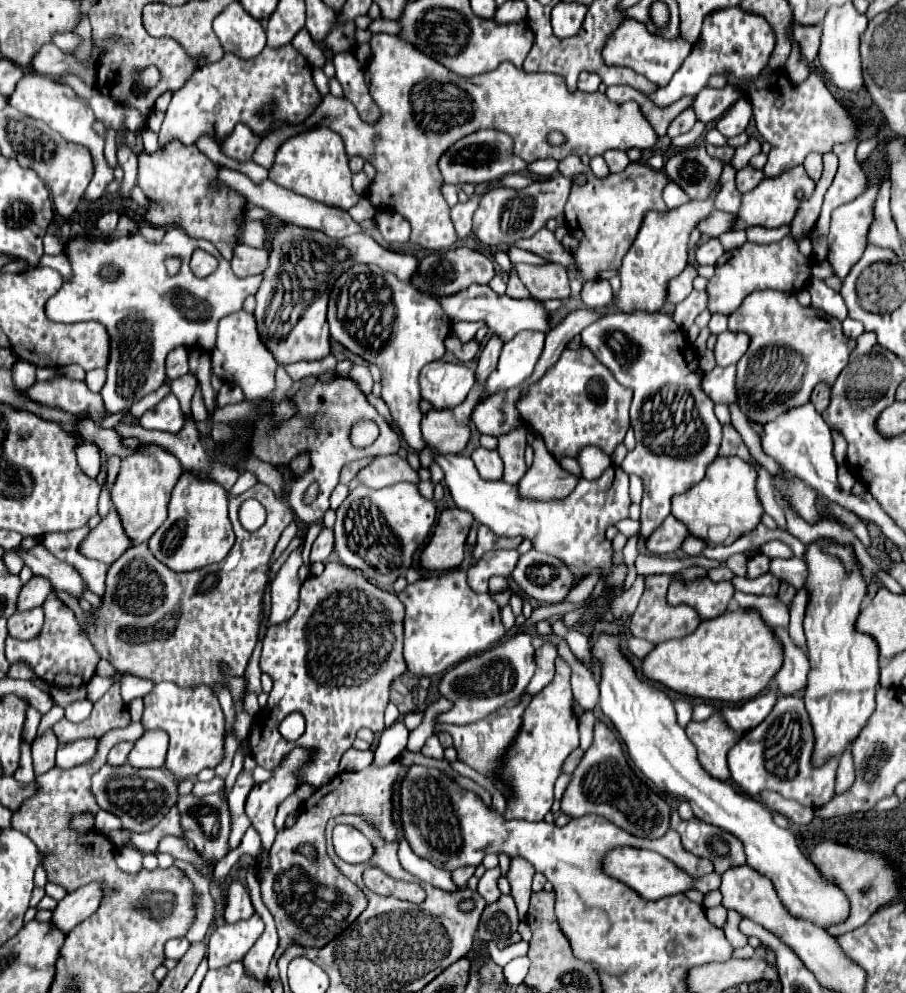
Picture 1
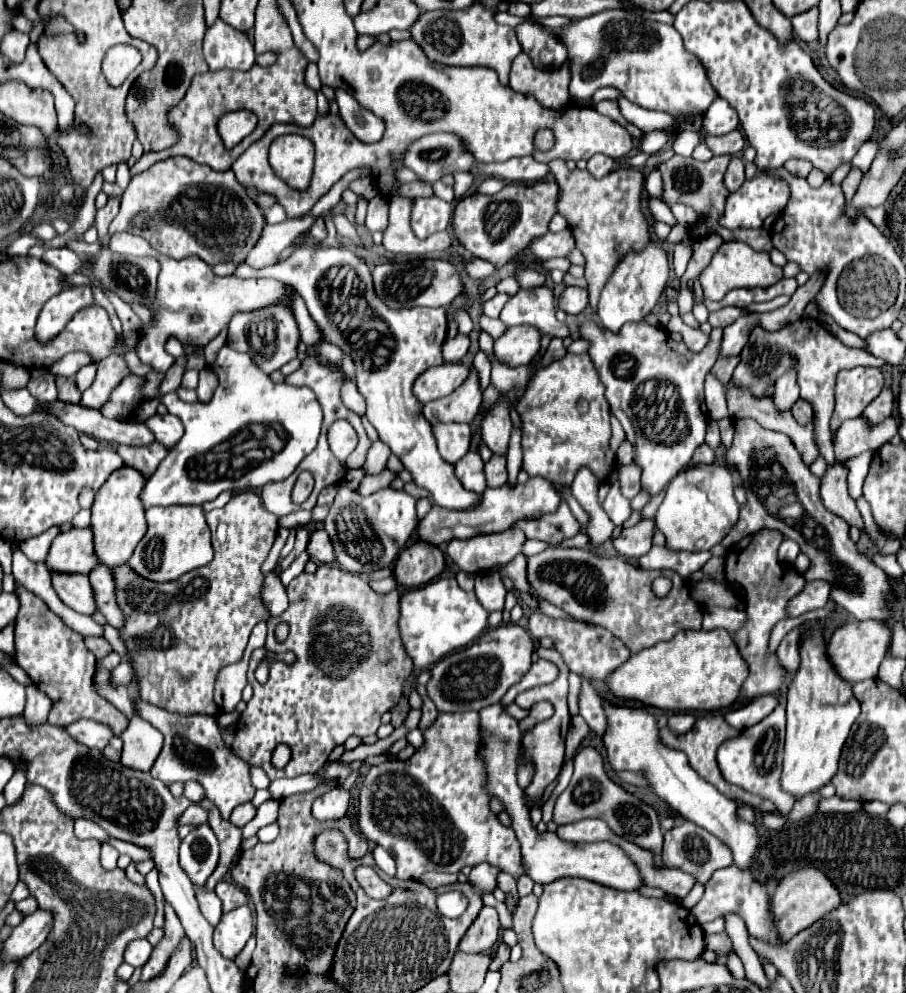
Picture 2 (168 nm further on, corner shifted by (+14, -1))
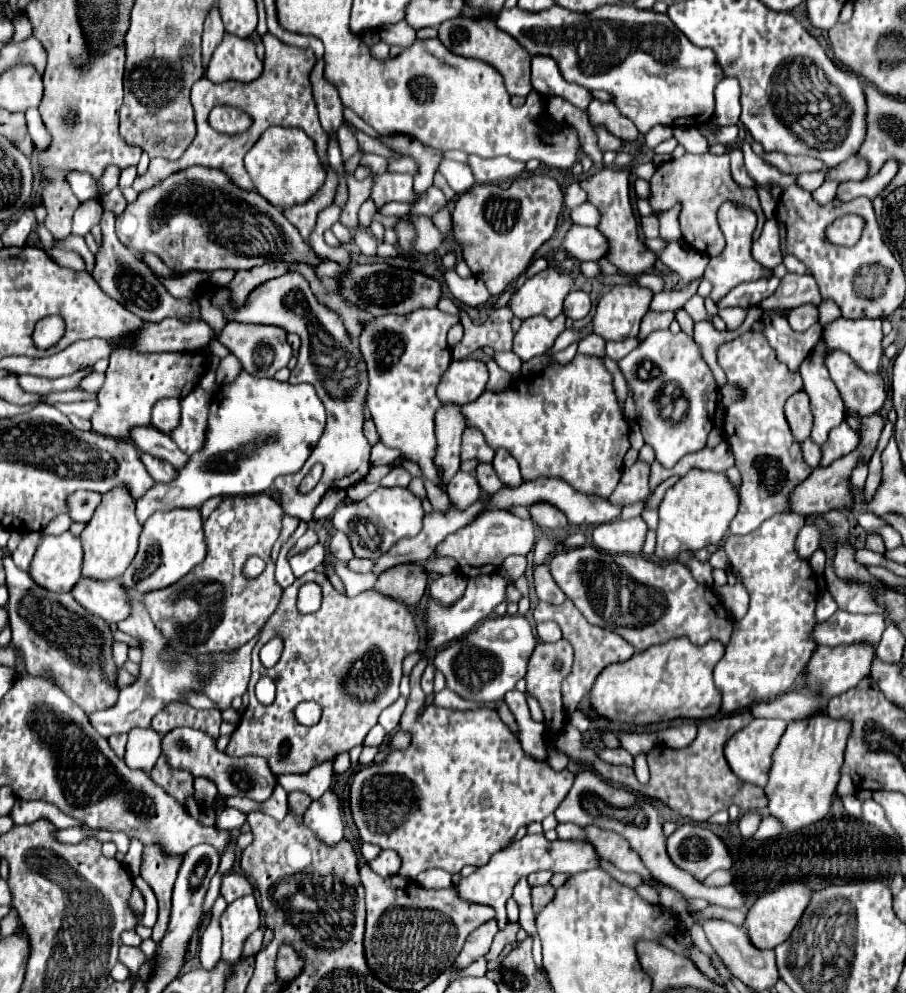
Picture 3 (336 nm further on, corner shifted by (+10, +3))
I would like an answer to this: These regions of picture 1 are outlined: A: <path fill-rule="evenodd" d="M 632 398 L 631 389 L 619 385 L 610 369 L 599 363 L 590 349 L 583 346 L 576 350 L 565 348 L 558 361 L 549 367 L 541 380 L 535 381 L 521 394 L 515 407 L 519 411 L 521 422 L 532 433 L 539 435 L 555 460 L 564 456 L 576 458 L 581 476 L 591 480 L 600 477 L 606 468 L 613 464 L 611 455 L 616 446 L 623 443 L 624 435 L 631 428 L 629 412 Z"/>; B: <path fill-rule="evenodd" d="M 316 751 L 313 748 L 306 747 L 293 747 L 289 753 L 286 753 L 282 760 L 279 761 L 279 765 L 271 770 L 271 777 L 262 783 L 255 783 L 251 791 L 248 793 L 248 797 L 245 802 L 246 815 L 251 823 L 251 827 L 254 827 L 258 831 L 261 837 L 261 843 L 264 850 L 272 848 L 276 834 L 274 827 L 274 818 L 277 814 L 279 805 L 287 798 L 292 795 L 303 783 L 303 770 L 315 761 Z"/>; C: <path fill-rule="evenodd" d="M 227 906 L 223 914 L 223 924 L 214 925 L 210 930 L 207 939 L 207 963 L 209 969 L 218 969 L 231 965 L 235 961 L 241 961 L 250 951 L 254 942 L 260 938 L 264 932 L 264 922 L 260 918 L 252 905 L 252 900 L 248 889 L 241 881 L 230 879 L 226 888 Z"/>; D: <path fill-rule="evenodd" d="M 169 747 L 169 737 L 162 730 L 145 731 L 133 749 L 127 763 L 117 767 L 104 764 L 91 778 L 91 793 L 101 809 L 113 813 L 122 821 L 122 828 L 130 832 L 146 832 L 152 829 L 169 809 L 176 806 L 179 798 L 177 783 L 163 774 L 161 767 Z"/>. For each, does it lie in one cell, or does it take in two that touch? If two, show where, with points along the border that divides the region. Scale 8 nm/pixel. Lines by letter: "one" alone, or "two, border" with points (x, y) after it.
A: two, border (610, 455), (599, 446), (590, 444), (584, 446), (577, 453), (576, 457)
B: one
C: two, border (255, 912), (243, 920), (237, 920), (232, 923), (224, 922)
D: two, border (127, 763), (134, 767), (160, 768)

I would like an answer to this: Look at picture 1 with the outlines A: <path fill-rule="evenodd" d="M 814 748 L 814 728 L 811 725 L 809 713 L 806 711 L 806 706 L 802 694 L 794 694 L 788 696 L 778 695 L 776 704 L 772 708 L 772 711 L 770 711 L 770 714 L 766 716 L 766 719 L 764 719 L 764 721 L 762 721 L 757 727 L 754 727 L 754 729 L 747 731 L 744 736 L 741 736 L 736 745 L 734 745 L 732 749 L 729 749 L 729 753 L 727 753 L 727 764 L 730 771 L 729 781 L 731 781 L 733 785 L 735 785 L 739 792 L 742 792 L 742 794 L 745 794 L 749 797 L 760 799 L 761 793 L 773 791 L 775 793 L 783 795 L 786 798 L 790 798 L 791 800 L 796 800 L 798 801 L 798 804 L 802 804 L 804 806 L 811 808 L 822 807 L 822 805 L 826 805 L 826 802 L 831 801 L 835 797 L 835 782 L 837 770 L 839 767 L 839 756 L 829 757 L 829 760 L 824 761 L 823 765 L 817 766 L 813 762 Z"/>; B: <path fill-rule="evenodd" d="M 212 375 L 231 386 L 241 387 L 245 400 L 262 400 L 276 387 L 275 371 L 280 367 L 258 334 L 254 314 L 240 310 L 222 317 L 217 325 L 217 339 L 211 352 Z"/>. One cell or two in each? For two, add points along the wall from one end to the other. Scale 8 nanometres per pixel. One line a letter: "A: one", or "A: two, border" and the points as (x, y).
A: one
B: one

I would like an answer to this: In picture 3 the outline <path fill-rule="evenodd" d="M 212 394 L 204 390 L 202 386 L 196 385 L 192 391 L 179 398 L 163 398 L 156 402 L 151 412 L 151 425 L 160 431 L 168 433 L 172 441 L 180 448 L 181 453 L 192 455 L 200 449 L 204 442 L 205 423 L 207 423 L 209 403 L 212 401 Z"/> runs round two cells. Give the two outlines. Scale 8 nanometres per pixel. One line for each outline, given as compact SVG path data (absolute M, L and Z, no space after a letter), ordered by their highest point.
M196 385L179 402L180 417L176 427L168 433L181 453L192 455L204 442L205 423L207 423L209 403L212 394Z
M163 398L156 402L151 412L151 425L160 431L169 433L179 423L179 398Z

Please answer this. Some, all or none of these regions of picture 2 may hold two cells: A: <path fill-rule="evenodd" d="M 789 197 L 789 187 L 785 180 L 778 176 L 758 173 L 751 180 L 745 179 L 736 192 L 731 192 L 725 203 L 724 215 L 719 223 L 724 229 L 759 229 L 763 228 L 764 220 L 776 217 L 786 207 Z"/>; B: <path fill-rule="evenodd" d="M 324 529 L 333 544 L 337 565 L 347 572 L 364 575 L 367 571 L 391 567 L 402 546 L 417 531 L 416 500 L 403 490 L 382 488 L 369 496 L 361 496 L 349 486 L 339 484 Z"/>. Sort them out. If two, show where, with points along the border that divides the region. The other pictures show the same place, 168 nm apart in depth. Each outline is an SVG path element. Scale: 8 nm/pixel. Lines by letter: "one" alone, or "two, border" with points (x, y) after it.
A: one
B: one

